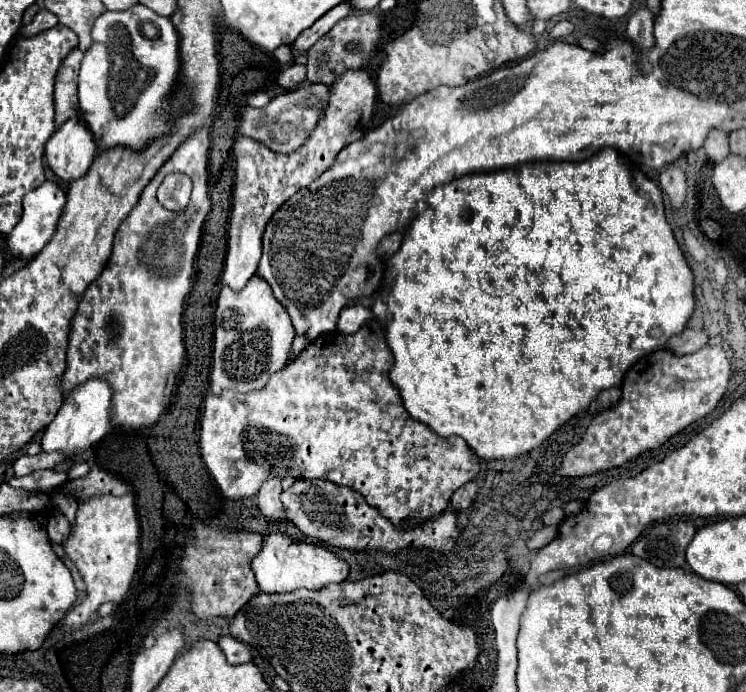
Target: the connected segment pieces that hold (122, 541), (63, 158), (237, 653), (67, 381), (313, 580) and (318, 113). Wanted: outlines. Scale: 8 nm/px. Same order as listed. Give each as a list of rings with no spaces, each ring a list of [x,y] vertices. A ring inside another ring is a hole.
[[[130,494],[120,498],[100,496],[78,504],[74,528],[70,536],[64,540],[62,548],[64,554],[78,568],[86,584],[86,596],[82,598],[80,604],[76,604],[76,608],[68,610],[66,616],[62,618],[66,626],[82,626],[95,621],[98,608],[104,602],[120,604],[126,598],[138,568],[138,544],[140,544],[138,540],[140,540],[140,524],[134,498]]]
[[[80,116],[70,118],[46,142],[50,170],[64,182],[80,178],[96,156],[96,142]]]
[[[222,636],[222,638],[218,640],[218,644],[220,644],[220,648],[224,650],[226,660],[228,660],[230,664],[234,664],[234,666],[236,666],[236,664],[246,664],[246,662],[252,660],[248,646],[242,644],[242,642],[238,642],[238,640],[234,640],[232,636]]]
[[[196,130],[150,180],[138,206],[120,224],[104,272],[86,288],[70,320],[66,370],[60,378],[62,396],[90,378],[104,378],[112,388],[110,424],[114,428],[138,430],[154,424],[166,408],[168,376],[174,368],[182,367],[186,352],[182,334],[184,300],[192,290],[194,258],[202,224],[210,212],[208,150],[210,130]],[[170,172],[182,172],[194,184],[192,198],[182,212],[168,212],[156,198],[158,186]],[[174,218],[180,222],[176,228],[172,226]]]
[[[270,534],[264,538],[262,552],[252,560],[252,570],[256,574],[260,592],[274,594],[274,592],[292,592],[296,588],[316,590],[330,582],[340,584],[348,578],[350,566],[320,544],[294,542],[286,534]]]
[[[306,84],[306,86],[296,88],[296,90],[278,94],[264,108],[248,106],[244,110],[244,114],[242,114],[238,132],[244,134],[244,136],[250,136],[250,138],[256,138],[260,142],[266,142],[270,150],[276,150],[276,152],[294,152],[294,150],[298,150],[298,146],[302,146],[308,140],[308,136],[316,128],[318,120],[324,116],[324,108],[328,106],[330,92],[332,92],[330,86],[324,86],[324,84]]]

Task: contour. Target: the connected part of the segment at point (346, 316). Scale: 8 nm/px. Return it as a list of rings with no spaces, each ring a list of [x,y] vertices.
[[[350,304],[340,312],[338,330],[342,334],[354,334],[368,318],[372,318],[372,312],[368,308],[364,308],[362,304]]]

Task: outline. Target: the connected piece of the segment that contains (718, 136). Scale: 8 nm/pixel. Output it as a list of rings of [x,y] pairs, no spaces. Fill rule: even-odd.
[[[716,128],[710,130],[702,148],[704,148],[704,152],[708,154],[708,158],[712,162],[722,162],[730,154],[730,150],[728,150],[728,134],[724,130],[716,130]]]

